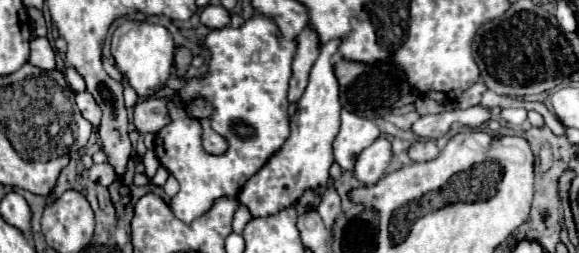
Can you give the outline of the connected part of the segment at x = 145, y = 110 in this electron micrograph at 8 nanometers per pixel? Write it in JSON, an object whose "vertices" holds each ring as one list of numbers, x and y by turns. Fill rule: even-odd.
{"vertices":[[144,99,144,103,136,103,132,119,140,133,158,133,166,125,166,101]]}

